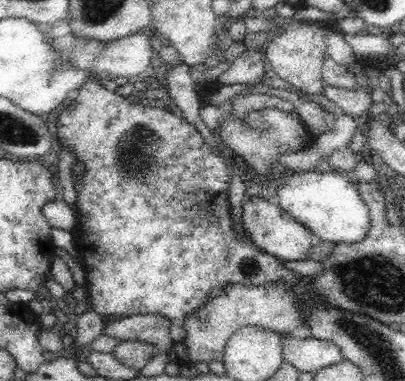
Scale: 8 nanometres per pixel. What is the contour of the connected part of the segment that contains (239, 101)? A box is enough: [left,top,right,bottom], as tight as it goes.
[228,94,293,124]

